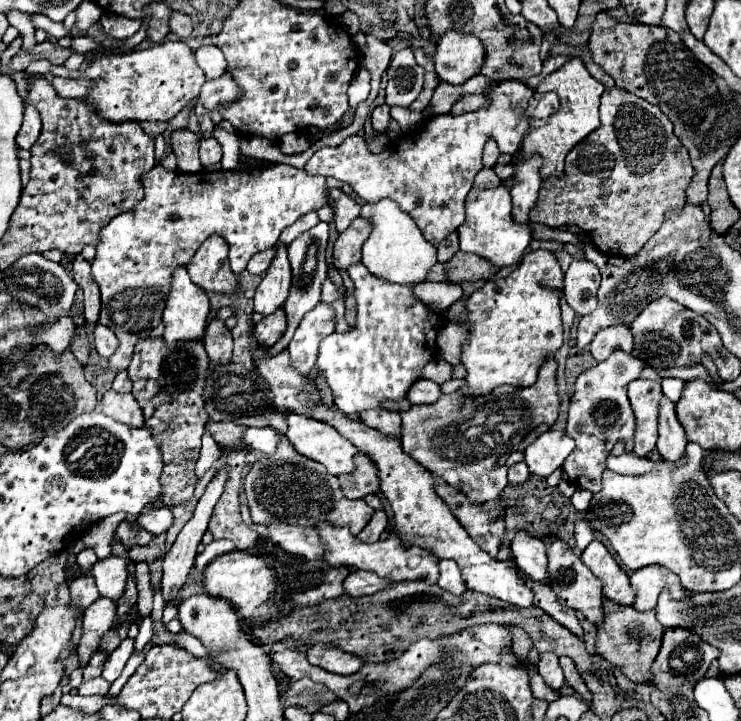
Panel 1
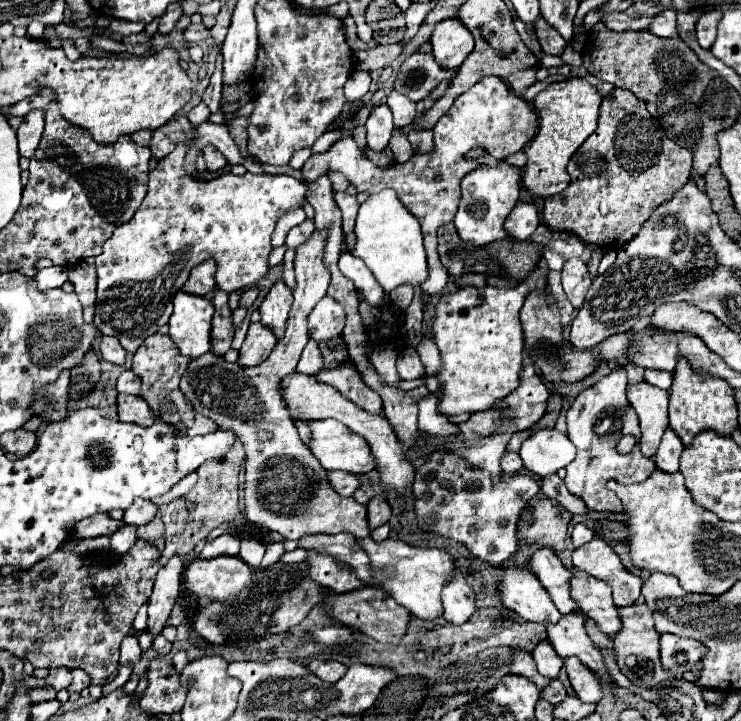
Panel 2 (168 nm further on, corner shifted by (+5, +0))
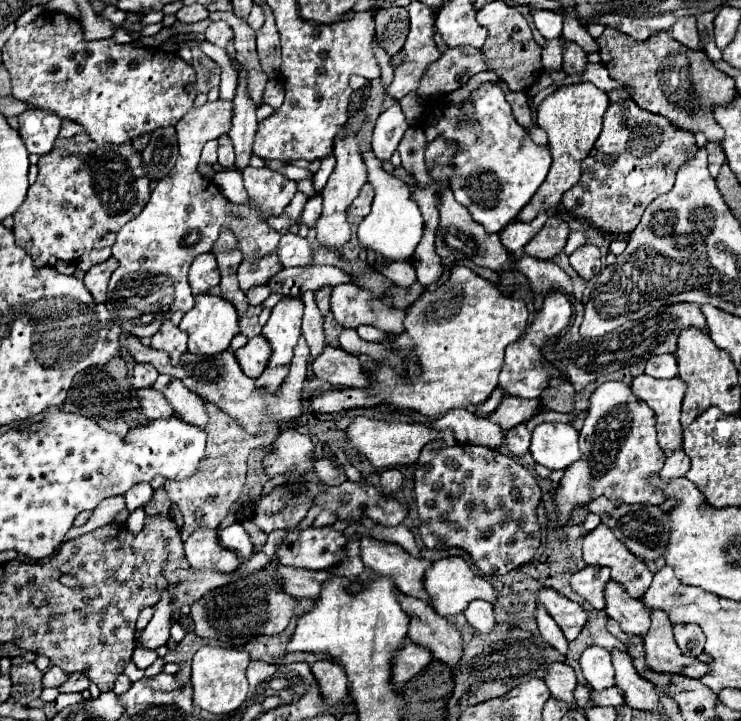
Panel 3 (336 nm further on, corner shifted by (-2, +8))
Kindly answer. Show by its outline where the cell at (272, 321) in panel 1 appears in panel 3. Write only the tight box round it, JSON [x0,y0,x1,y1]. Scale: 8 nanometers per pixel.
[236,334,272,378]

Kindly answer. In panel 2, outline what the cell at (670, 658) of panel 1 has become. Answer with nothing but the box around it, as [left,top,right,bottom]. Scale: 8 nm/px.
[661,634,705,678]

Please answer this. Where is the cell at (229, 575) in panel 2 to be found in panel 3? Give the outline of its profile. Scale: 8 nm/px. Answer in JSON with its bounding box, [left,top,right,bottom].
[184,530,242,574]

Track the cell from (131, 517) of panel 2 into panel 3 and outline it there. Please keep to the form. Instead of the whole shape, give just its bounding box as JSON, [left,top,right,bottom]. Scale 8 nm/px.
[124,484,154,512]

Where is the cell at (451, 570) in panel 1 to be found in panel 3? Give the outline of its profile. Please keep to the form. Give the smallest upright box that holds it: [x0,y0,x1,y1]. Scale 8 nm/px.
[464,600,494,632]

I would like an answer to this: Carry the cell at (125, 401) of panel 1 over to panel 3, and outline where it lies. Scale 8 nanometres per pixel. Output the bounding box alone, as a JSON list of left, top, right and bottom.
[136,388,174,420]

